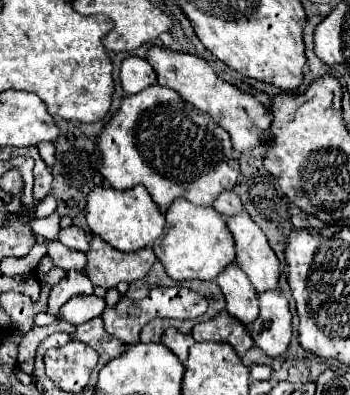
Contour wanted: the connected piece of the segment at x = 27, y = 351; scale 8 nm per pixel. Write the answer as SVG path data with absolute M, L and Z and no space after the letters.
M65 320L43 327L33 327L29 333L25 333L25 337L21 337L21 343L17 349L17 365L21 367L21 371L31 375L33 367L35 367L36 351L40 343L56 332L67 332L73 337L75 331L76 326Z

